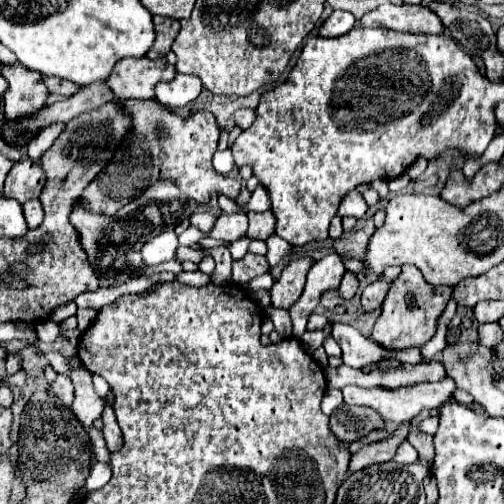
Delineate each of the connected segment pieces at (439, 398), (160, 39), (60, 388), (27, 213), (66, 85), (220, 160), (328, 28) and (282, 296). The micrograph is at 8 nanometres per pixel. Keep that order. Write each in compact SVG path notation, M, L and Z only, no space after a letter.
M450 376L438 380L438 382L424 382L424 384L414 384L410 388L400 388L400 390L362 390L358 386L344 386L342 396L346 404L356 404L356 406L370 406L374 408L386 422L394 424L404 424L410 422L414 416L418 416L422 410L432 410L440 408L448 398L454 394L456 384Z
M154 16L154 26L156 26L156 42L152 46L152 50L146 54L148 58L156 60L156 58L162 58L170 52L170 46L180 30L180 22L174 20L174 18L160 18L160 16Z
M58 374L56 382L50 384L50 390L52 390L58 398L62 398L66 406L70 406L72 398L74 398L74 386L72 386L70 376L66 376L66 374Z
M28 200L24 204L24 218L28 222L30 228L38 228L44 220L44 212L42 212L42 204L40 200Z
M44 78L44 82L46 82L46 86L48 86L48 90L50 92L54 92L54 94L62 94L62 96L74 96L78 90L80 90L80 86L76 86L76 84L72 84L72 82L68 82L68 80L60 80L60 78Z
M226 148L224 152L216 152L212 158L212 164L218 174L222 174L222 176L230 174L230 170L234 168L234 160L232 160L230 148Z
M334 10L330 14L330 18L320 26L320 36L322 38L338 38L342 34L346 34L348 30L352 30L356 24L356 20L352 18L352 14L348 14L346 10Z
M298 258L298 260L292 260L284 270L282 270L282 276L280 280L274 282L272 290L270 290L270 296L272 296L272 304L276 308L284 308L288 310L292 304L298 302L302 290L304 290L304 284L306 284L306 274L308 270L312 268L314 260L312 258Z

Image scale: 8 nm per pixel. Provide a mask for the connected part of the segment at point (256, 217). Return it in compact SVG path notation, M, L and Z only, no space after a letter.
M248 212L248 220L250 226L246 230L246 238L250 240L266 240L270 234L274 234L276 228L276 220L272 218L272 212Z

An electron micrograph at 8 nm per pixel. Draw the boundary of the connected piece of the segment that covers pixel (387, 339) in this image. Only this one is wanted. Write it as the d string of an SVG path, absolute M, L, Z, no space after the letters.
M402 266L400 276L392 282L386 294L382 314L376 320L370 340L374 340L386 350L404 350L404 348L424 346L434 336L438 318L445 310L453 291L452 286L430 286L416 266Z

